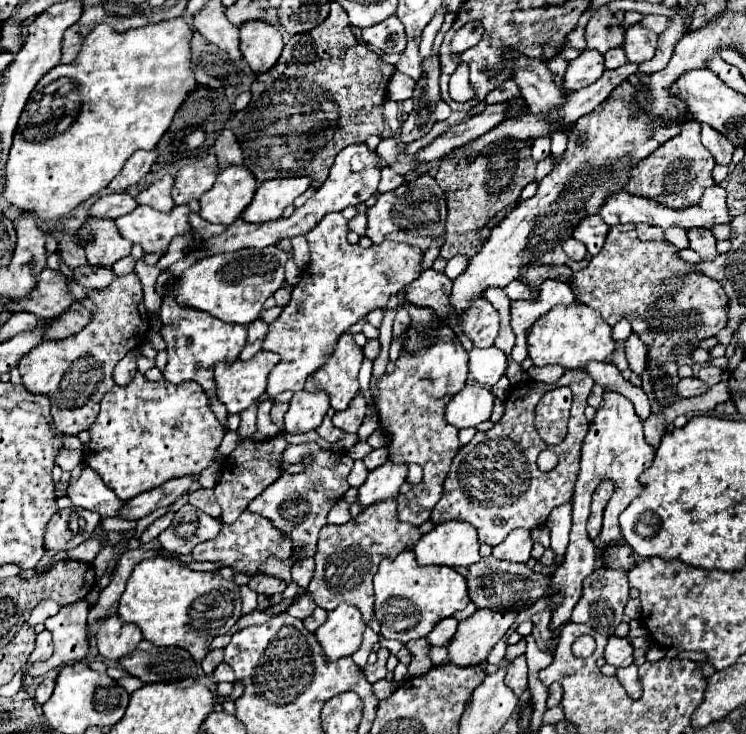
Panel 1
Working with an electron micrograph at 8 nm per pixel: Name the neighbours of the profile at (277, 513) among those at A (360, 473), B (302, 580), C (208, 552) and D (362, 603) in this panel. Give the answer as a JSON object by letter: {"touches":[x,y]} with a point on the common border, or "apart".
{"A":{"touches":[349,474]},"B":{"touches":[305,557]},"C":{"touches":[274,525]},"D":{"touches":[317,539]}}

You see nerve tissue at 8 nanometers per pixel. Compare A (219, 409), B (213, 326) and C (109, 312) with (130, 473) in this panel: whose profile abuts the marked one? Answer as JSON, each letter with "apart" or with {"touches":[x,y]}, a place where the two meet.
{"A":{"touches":[213,413]},"B":{"touches":[186,381]},"C":{"touches":[98,407]}}

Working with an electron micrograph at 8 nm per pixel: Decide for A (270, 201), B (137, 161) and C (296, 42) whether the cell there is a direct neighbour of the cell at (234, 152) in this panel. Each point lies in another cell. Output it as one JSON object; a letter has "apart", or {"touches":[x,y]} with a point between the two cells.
{"A":"apart","B":"apart","C":{"touches":[240,147]}}

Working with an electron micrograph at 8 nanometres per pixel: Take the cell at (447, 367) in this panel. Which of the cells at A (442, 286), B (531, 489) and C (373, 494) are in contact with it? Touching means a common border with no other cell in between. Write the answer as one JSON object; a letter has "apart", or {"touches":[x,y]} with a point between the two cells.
{"A":{"touches":[426,306]},"B":{"touches":[443,482]},"C":{"touches":[396,461]}}

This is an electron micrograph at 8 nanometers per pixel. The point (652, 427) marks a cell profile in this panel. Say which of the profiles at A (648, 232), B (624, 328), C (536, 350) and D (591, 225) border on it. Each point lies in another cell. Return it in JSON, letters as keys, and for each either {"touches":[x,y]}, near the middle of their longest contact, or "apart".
{"A":{"touches":[642,239]},"B":{"touches":[626,320]},"C":{"touches":[594,309]},"D":{"touches":[604,241]}}

